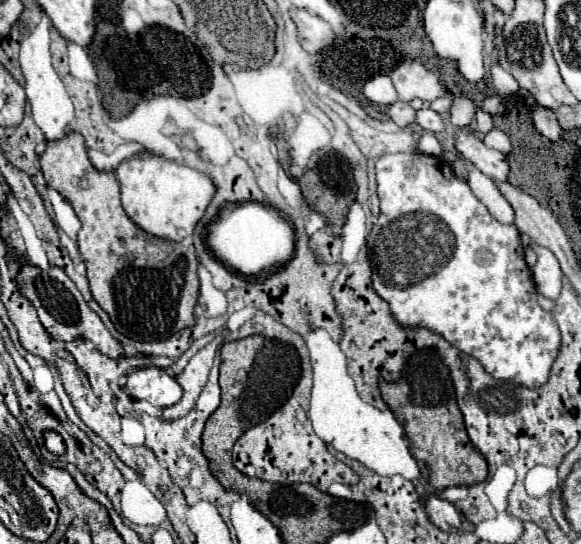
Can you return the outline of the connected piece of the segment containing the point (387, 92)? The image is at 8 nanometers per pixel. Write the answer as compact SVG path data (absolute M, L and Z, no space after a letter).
M387 74L367 80L363 86L363 96L371 102L377 102L377 104L393 104L397 100L395 86Z

